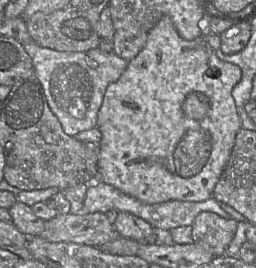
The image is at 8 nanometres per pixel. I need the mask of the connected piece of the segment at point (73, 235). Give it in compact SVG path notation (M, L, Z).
M101 212L57 214L54 218L45 221L45 228L39 235L49 242L72 242L94 247L102 246L119 236L107 216Z

